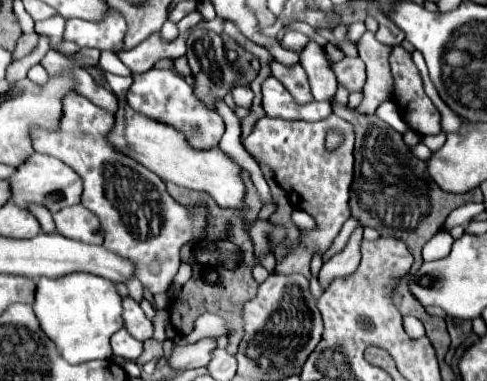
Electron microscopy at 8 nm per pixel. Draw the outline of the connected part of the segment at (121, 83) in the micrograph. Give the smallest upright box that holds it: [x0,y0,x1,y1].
[107,73,245,207]

